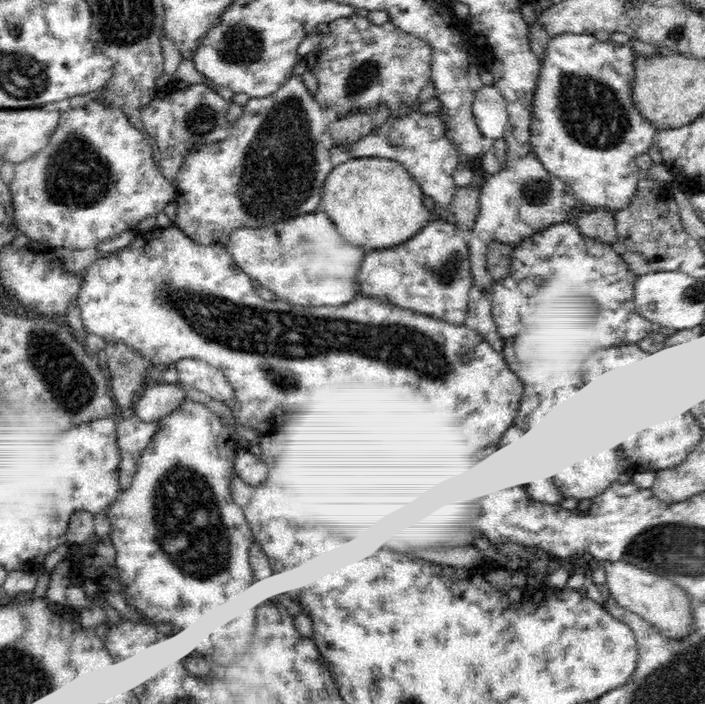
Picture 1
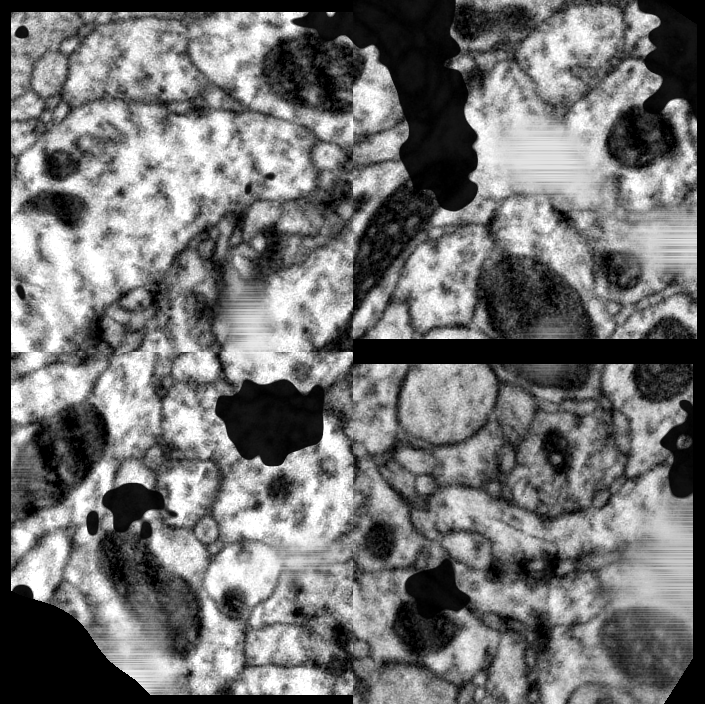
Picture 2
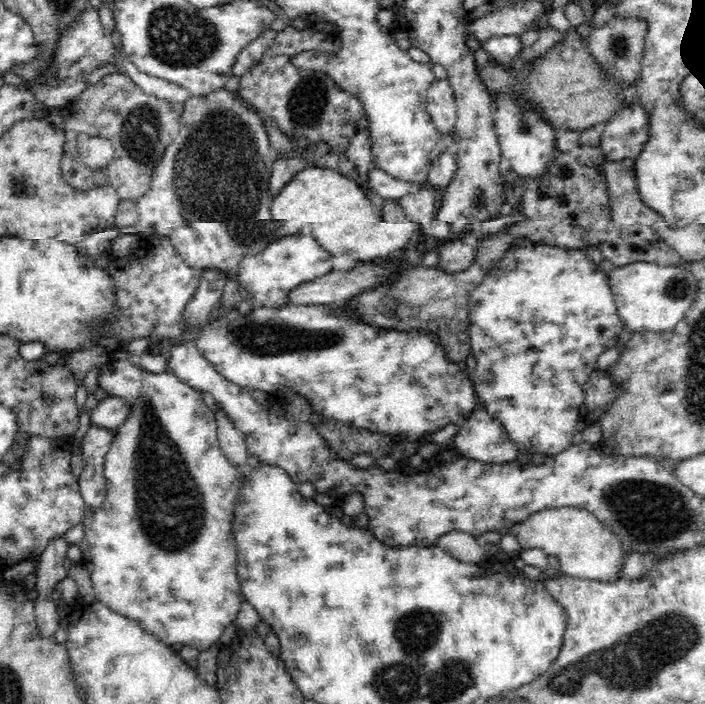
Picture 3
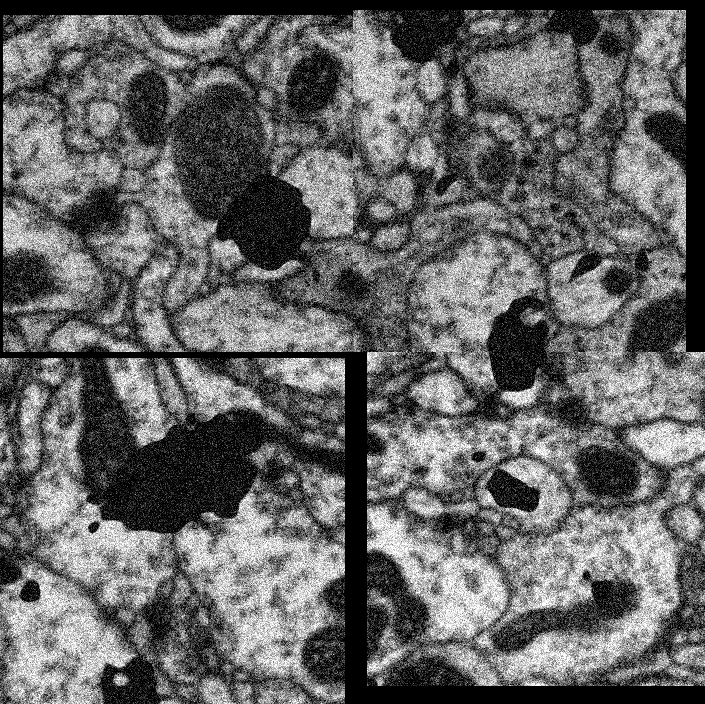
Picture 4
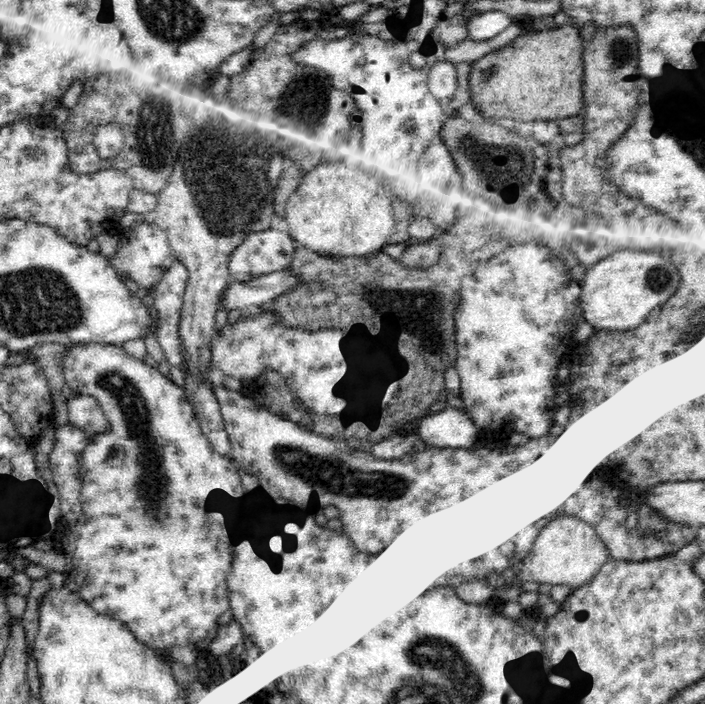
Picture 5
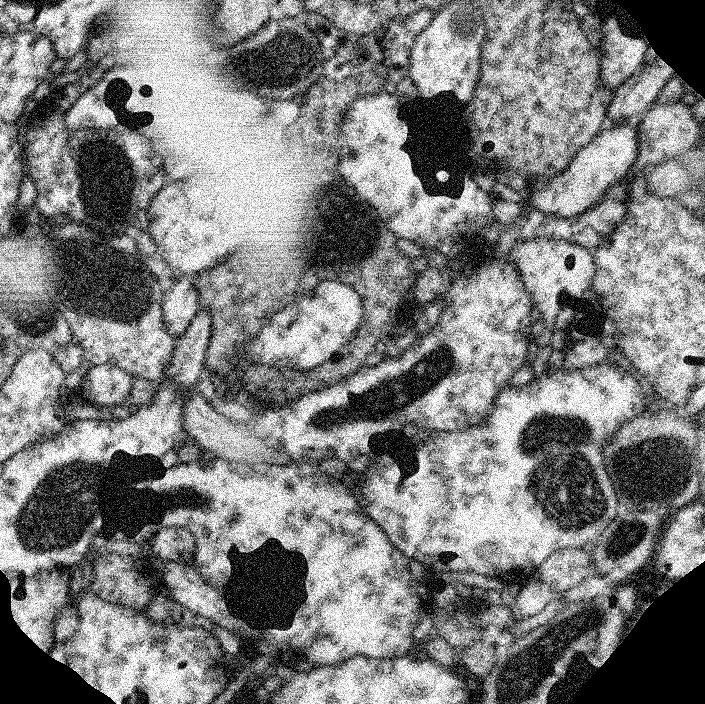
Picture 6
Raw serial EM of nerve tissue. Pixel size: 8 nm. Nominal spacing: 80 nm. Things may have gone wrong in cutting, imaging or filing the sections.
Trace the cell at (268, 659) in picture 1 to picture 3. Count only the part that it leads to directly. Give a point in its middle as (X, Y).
(254, 687)

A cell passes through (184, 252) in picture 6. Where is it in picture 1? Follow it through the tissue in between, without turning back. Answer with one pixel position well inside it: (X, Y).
(374, 203)

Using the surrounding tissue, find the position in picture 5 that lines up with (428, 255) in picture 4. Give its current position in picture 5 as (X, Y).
(467, 265)

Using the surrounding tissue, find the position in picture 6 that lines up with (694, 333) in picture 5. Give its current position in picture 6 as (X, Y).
(527, 35)

